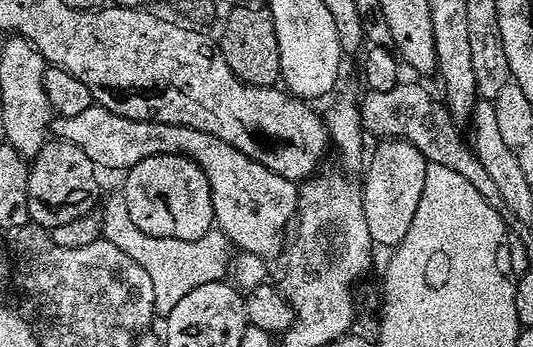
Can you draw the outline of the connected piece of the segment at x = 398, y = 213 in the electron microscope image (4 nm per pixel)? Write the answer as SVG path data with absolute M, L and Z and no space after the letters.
M385 138L381 145L368 157L369 169L363 175L364 210L367 214L367 228L374 245L381 244L392 250L403 242L407 230L411 230L411 218L419 210L419 198L423 198L423 182L427 161L415 146L403 139Z

